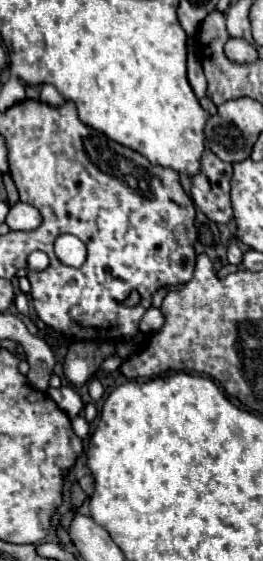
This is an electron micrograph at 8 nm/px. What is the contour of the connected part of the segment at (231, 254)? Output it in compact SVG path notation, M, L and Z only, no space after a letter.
M232 236L230 242L228 242L228 262L230 264L240 264L240 260L242 260L242 250L238 246L238 240Z

